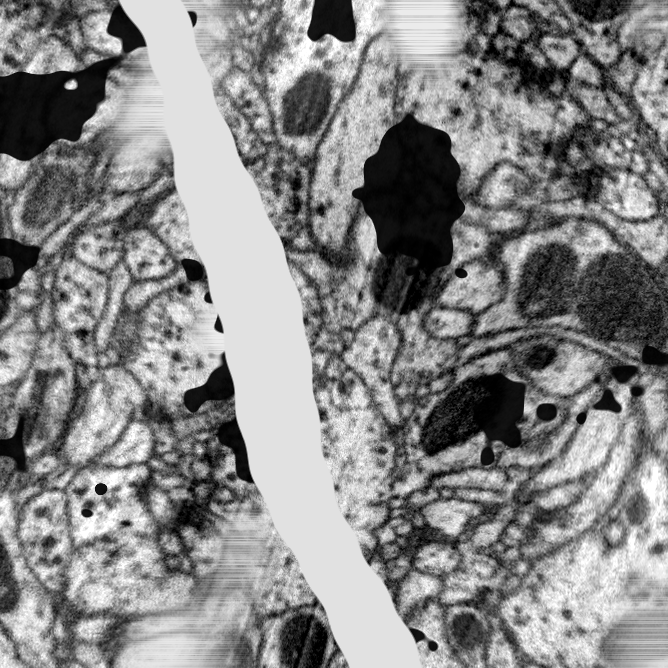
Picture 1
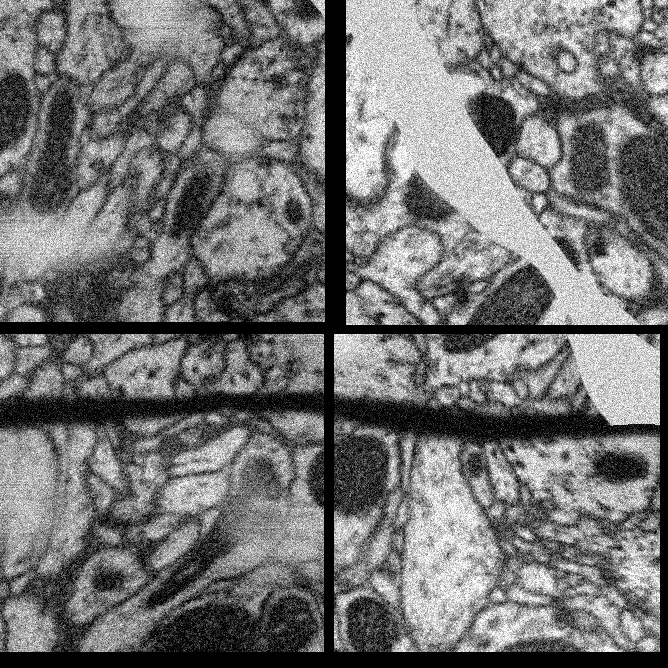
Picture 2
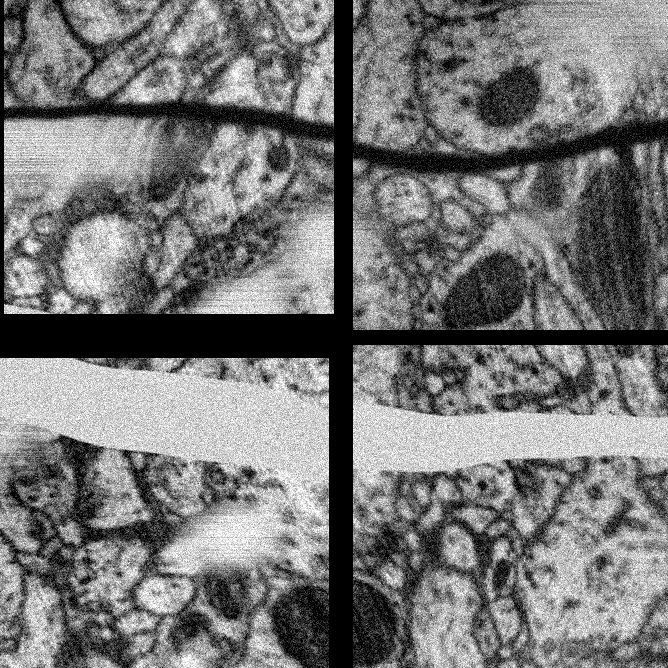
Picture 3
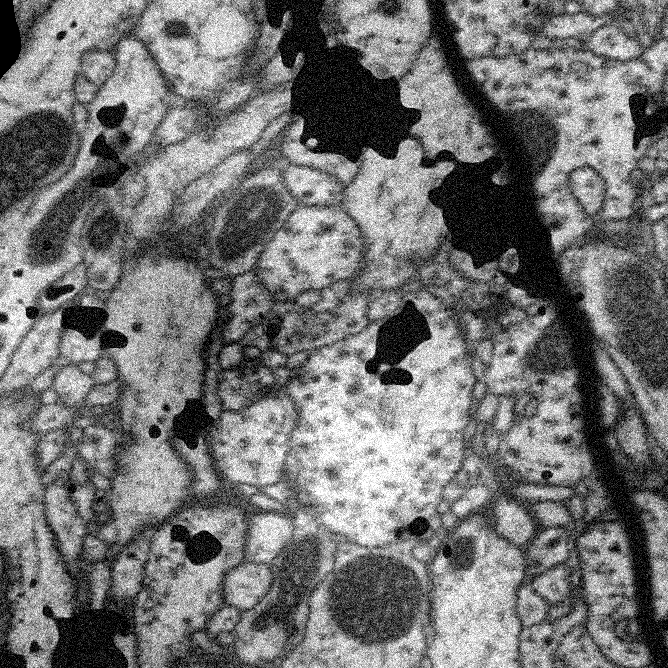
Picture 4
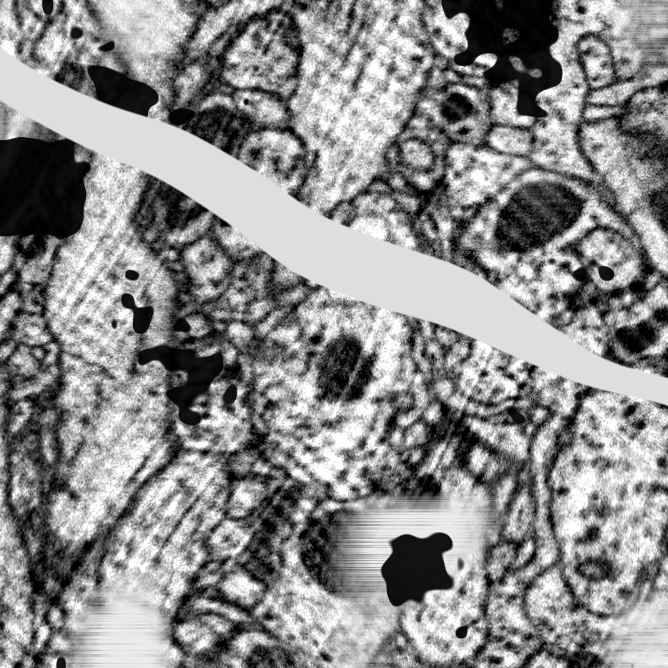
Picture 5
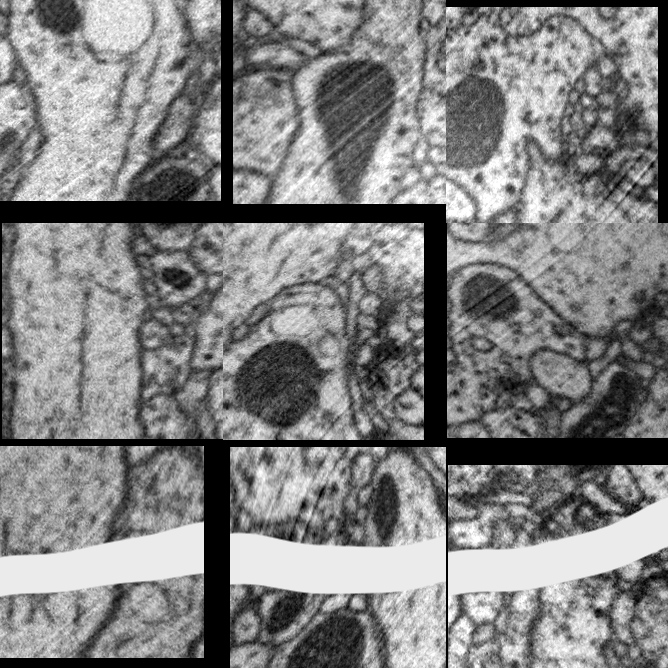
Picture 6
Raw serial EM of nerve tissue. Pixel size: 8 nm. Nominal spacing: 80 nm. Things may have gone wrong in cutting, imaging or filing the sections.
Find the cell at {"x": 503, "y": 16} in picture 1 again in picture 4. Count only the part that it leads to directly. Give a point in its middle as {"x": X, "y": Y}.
{"x": 599, "y": 1}

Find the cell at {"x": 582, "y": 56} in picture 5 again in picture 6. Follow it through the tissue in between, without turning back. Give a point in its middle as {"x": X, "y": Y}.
{"x": 595, "y": 247}

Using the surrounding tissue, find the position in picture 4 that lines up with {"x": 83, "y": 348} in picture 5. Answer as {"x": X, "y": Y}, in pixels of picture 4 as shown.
{"x": 132, "y": 367}

